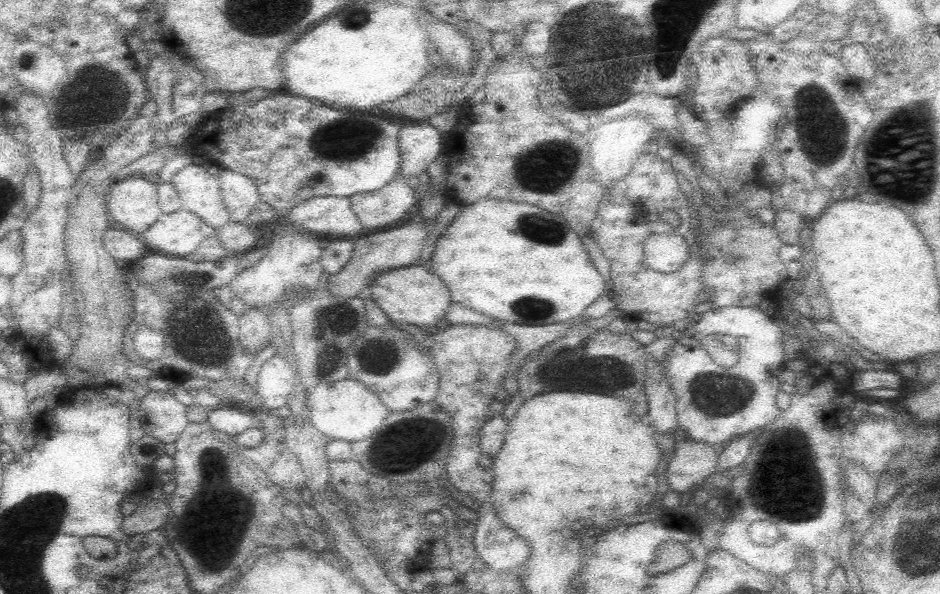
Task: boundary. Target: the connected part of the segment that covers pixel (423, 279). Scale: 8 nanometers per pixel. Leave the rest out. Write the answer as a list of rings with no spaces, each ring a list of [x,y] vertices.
[[[425,262],[422,266],[409,266],[400,268],[391,268],[385,270],[374,277],[368,286],[368,291],[371,294],[372,300],[381,308],[381,311],[392,321],[395,326],[400,328],[400,324],[404,328],[414,328],[414,326],[438,326],[438,320],[448,312],[450,306],[450,294],[446,290],[446,286],[442,284],[442,280],[428,268],[424,268]]]

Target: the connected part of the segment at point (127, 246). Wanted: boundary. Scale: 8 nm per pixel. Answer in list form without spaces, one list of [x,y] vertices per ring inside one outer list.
[[[111,226],[103,234],[103,243],[106,252],[120,264],[126,266],[135,263],[146,255],[144,242],[140,242],[133,232],[116,230],[116,226]]]

